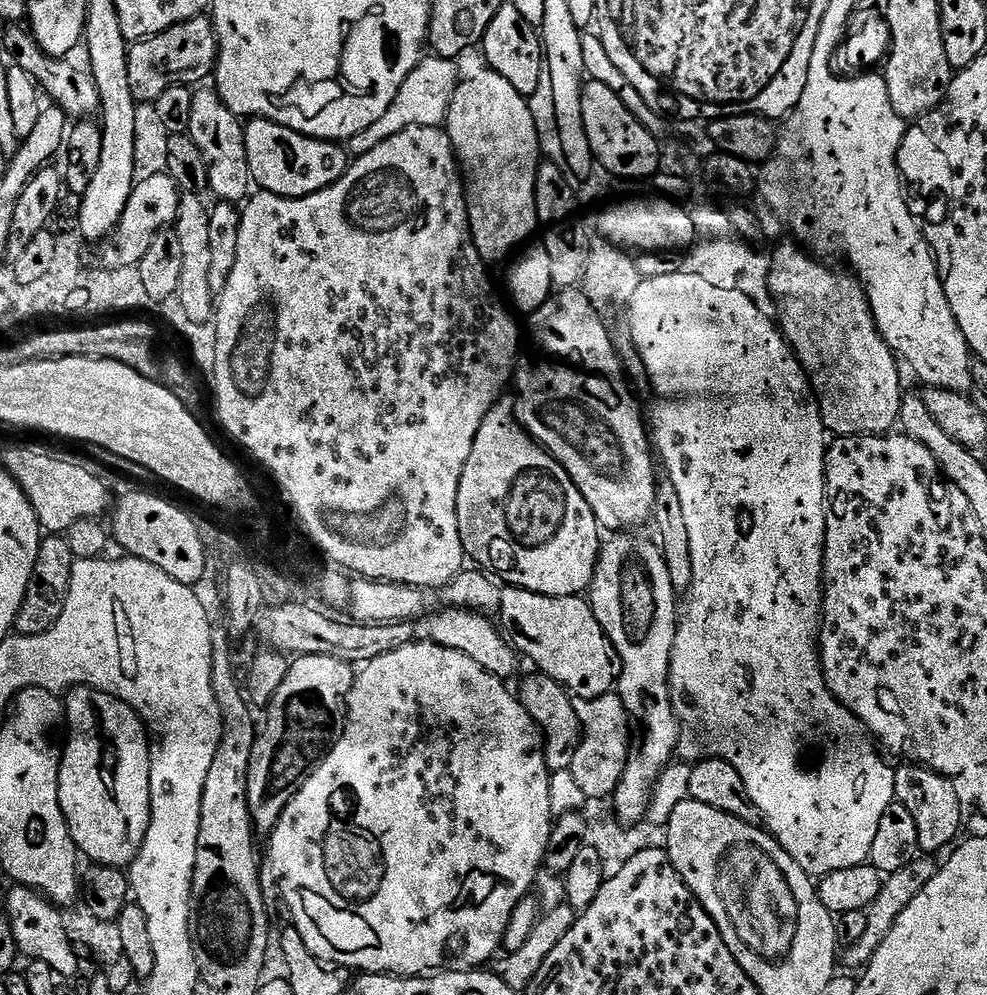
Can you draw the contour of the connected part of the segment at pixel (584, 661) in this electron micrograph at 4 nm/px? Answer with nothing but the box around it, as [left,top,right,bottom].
[498,588,618,701]

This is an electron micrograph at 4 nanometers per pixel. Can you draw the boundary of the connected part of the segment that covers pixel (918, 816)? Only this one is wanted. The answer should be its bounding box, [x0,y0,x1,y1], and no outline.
[896,762,960,854]

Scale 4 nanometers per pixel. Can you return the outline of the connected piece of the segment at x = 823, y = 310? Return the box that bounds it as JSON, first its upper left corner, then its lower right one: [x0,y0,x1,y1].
[769,244,901,438]

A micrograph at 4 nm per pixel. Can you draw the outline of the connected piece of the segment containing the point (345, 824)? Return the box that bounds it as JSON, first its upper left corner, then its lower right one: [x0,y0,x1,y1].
[268,642,554,978]

